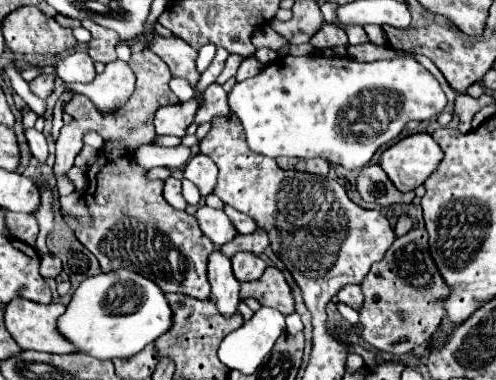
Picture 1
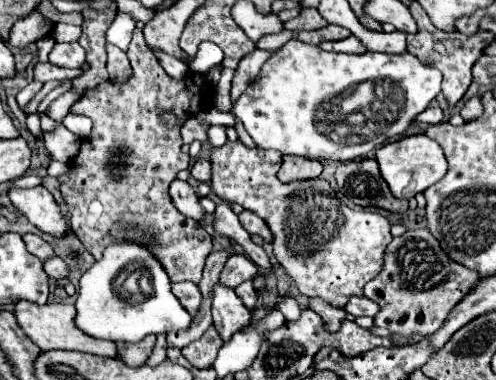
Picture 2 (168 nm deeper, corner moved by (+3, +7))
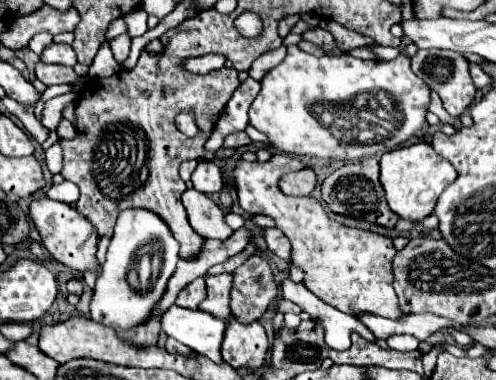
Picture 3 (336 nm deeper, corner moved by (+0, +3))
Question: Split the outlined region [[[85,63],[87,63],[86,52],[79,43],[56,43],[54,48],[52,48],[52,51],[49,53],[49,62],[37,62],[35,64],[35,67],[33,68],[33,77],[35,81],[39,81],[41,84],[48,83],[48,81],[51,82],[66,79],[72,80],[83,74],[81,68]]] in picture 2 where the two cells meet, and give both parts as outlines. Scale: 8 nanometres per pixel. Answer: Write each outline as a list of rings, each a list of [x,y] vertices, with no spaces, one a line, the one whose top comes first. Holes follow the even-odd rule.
[[[77,42],[56,43],[49,53],[49,63],[66,69],[81,69],[87,63],[85,49]]]
[[[37,62],[33,69],[34,80],[39,81],[41,84],[48,83],[48,81],[72,80],[83,74],[81,69],[66,69],[52,65],[52,63],[49,62]]]

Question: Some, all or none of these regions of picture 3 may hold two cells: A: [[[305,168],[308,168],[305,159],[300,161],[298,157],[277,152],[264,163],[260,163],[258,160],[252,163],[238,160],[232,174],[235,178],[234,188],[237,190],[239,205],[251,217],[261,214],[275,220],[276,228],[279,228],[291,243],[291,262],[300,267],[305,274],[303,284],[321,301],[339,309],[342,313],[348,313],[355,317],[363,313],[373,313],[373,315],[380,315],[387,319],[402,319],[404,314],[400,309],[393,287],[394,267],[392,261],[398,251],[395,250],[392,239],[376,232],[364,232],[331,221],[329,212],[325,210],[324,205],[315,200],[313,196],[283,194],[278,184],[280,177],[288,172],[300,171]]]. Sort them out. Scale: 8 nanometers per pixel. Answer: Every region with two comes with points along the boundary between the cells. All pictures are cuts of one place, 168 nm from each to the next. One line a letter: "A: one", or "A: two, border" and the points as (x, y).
A: one

